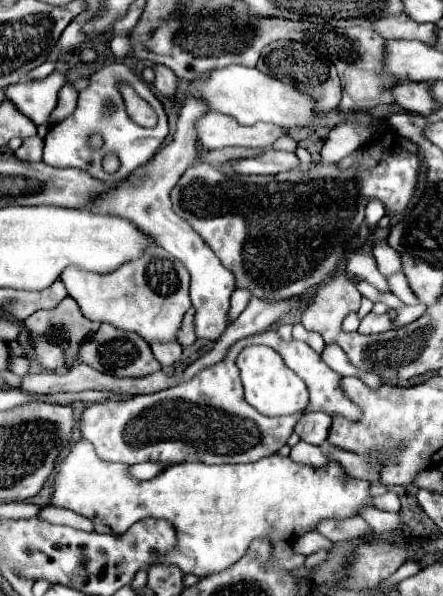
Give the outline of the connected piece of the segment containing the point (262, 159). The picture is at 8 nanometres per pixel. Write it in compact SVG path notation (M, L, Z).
M270 149L270 151L260 153L258 157L234 161L232 169L236 173L244 173L244 175L276 175L282 171L290 171L298 165L300 165L300 161L294 153Z

